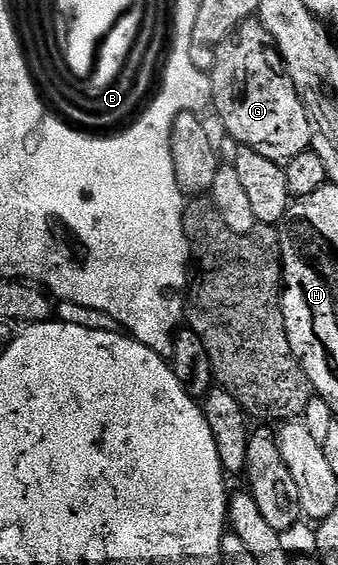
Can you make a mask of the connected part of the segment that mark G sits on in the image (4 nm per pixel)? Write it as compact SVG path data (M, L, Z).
M246 20L237 27L235 36L226 37L221 45L225 46L218 48L217 64L211 69L213 102L225 121L226 132L237 141L236 145L251 148L259 152L259 156L267 156L267 160L282 164L288 164L295 156L306 153L312 147L309 145L313 142L313 134L315 138L315 122L300 90L289 77L281 51L265 25L260 20Z

